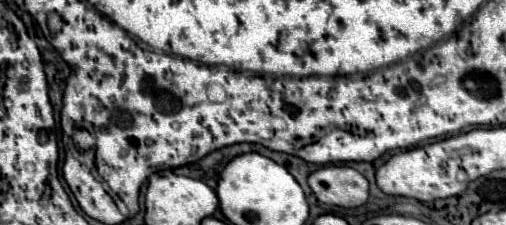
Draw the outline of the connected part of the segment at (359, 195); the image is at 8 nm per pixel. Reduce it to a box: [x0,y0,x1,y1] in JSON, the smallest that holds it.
[308,163,368,208]

